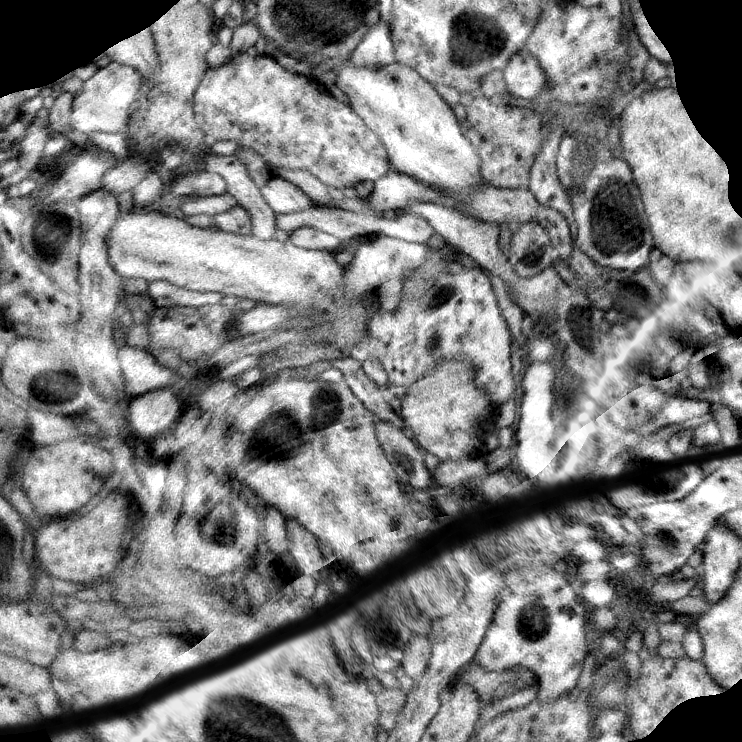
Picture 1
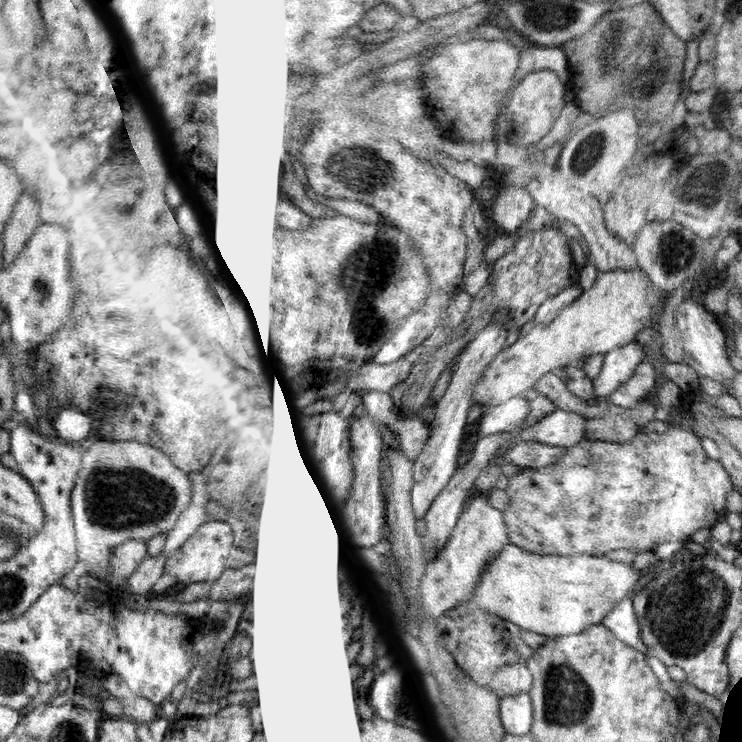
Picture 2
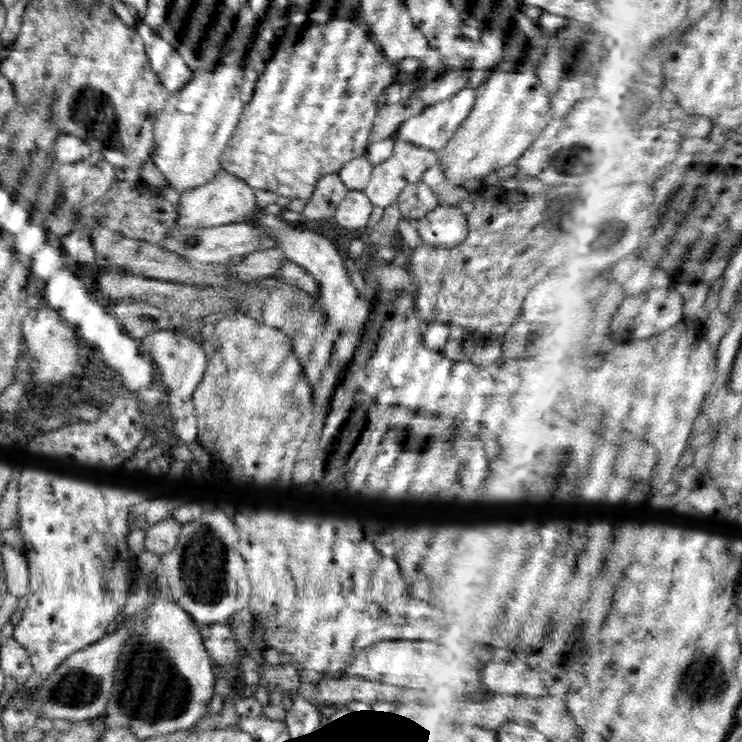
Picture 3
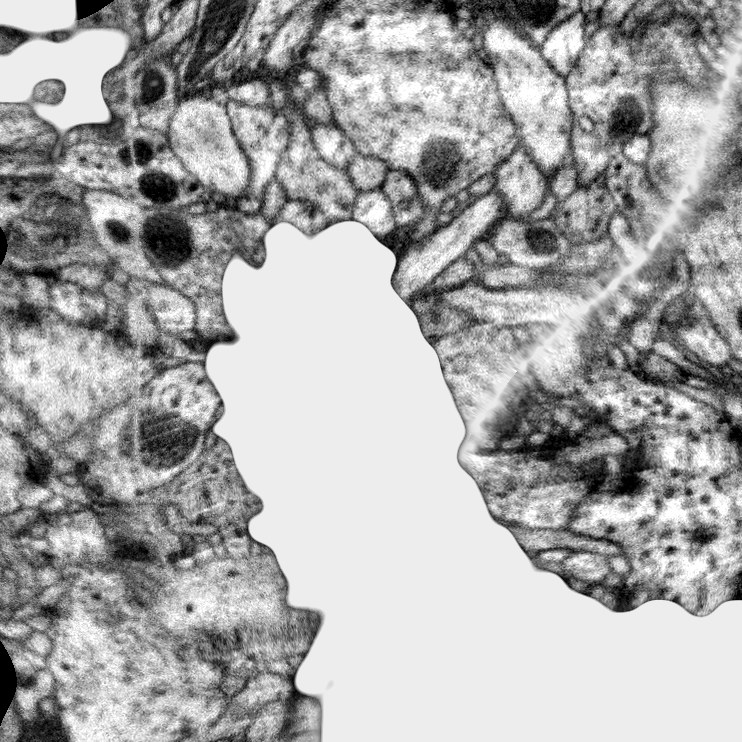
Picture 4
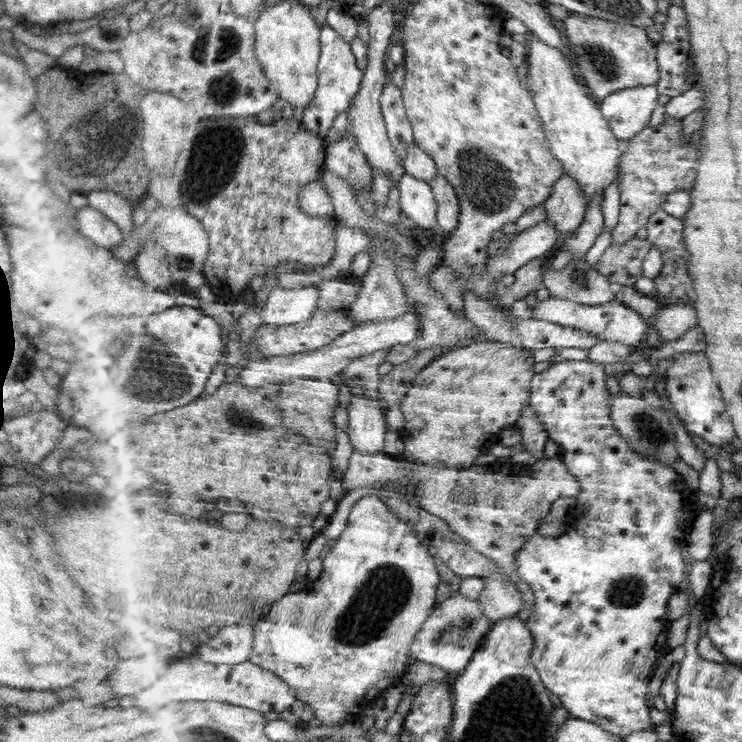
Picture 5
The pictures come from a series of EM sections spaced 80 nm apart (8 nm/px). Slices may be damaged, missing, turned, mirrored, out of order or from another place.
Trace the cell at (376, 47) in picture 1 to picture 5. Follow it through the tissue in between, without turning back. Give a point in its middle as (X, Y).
(628, 112)

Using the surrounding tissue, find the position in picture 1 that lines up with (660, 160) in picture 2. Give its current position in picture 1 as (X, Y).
(2, 305)

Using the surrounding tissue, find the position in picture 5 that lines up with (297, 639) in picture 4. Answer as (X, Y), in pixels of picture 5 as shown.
(200, 611)

